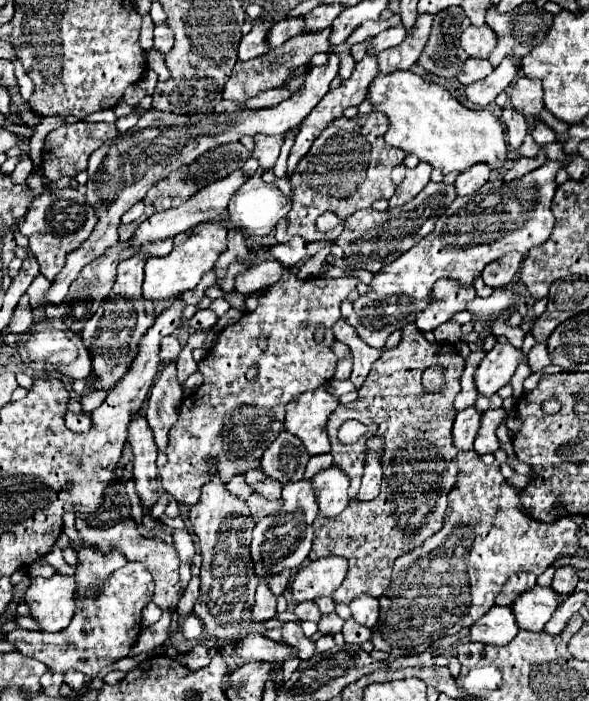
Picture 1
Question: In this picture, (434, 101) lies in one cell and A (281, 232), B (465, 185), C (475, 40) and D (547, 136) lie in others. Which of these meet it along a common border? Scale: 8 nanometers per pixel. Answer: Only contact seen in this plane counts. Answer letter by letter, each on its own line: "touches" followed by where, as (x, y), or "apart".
A: touches (387, 130)
B: touches (479, 162)
C: apart
D: apart

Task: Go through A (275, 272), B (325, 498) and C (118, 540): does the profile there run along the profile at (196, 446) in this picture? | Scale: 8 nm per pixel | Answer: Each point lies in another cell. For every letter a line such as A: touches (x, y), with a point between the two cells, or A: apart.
A: touches (278, 279)
B: apart
C: apart

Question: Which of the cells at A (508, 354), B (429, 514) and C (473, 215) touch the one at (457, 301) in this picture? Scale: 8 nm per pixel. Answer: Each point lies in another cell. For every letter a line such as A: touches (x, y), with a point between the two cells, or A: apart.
A: apart
B: touches (418, 327)
C: touches (432, 291)

